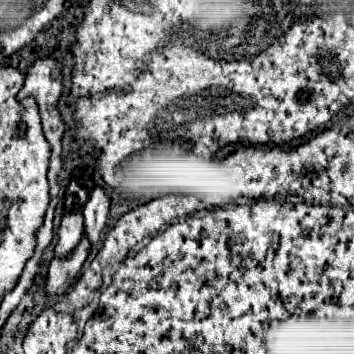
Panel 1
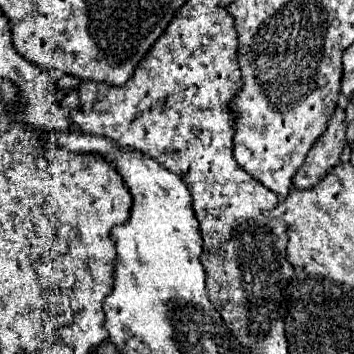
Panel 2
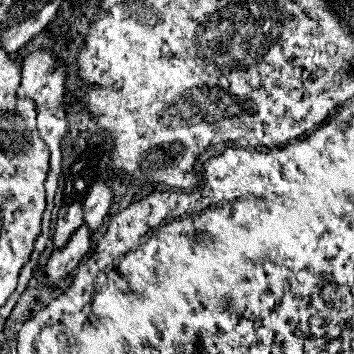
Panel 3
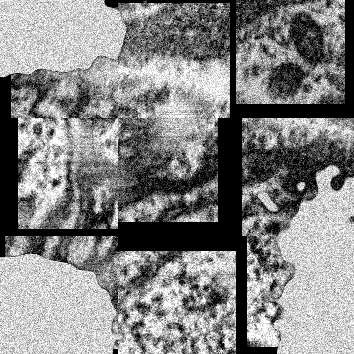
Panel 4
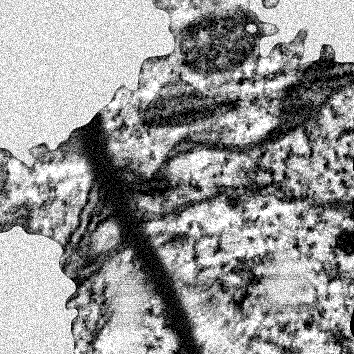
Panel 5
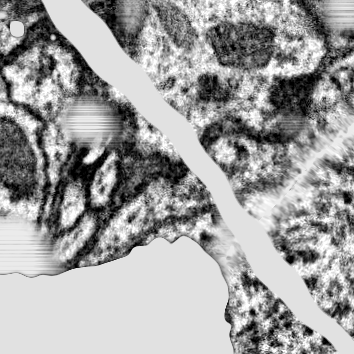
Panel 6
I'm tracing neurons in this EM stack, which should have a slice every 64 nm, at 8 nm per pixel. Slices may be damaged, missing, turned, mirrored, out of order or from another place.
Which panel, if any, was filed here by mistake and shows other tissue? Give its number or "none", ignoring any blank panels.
2

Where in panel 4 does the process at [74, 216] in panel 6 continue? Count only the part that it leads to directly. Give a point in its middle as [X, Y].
[83, 246]

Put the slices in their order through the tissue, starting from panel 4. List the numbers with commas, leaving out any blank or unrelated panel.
4, 1, 3, 5, 6

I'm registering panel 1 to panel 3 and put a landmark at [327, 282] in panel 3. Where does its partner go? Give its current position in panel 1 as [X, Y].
[321, 286]

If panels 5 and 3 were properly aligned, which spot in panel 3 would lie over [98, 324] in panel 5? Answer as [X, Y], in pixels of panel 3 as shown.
[68, 334]

